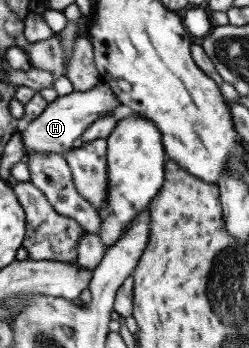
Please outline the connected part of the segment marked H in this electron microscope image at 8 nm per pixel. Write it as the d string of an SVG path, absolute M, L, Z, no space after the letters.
M101 83L89 91L73 90L67 95L59 96L56 100L49 102L48 106L31 120L31 123L20 127L19 134L25 154L30 155L32 151L67 154L73 148L73 141L82 137L83 132L93 123L93 120L100 115L114 115L115 108L120 104L116 95L113 95L113 90Z

